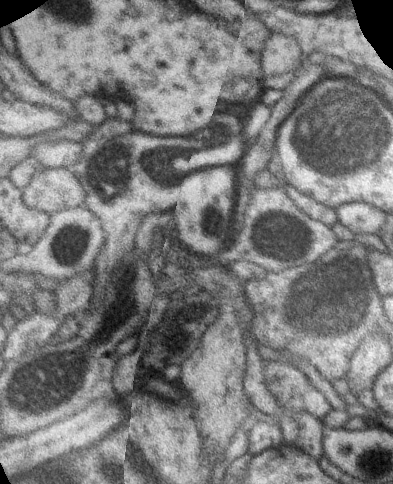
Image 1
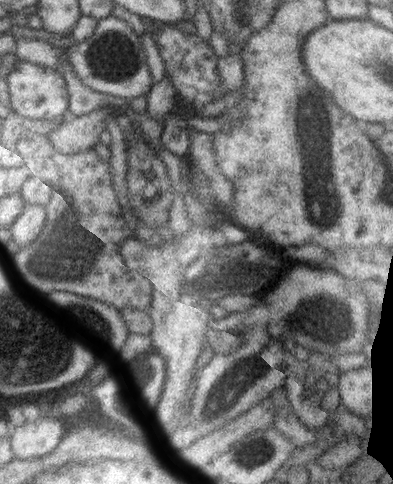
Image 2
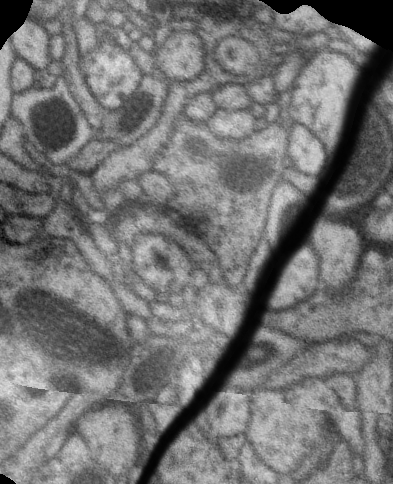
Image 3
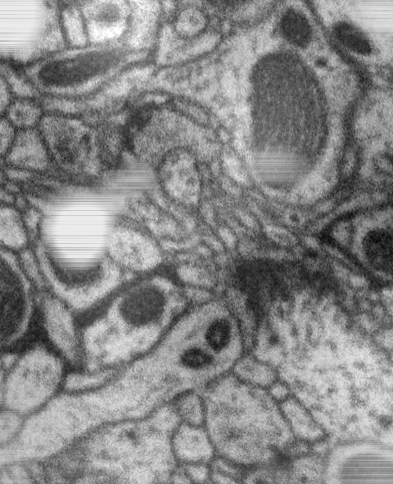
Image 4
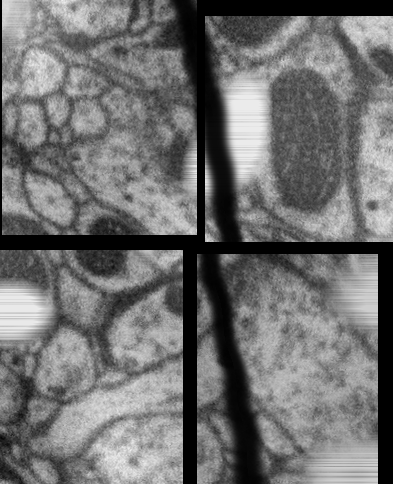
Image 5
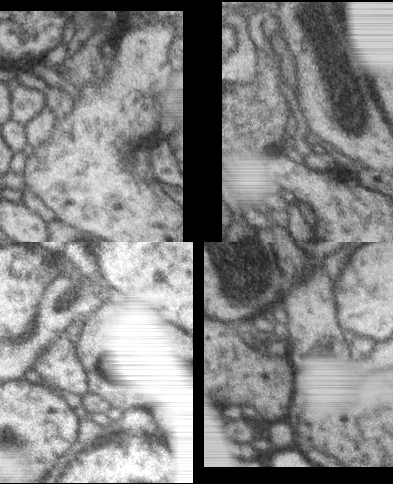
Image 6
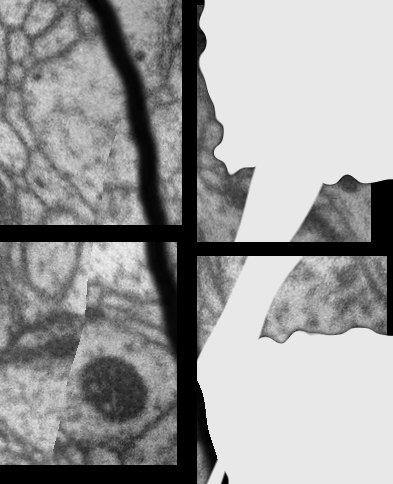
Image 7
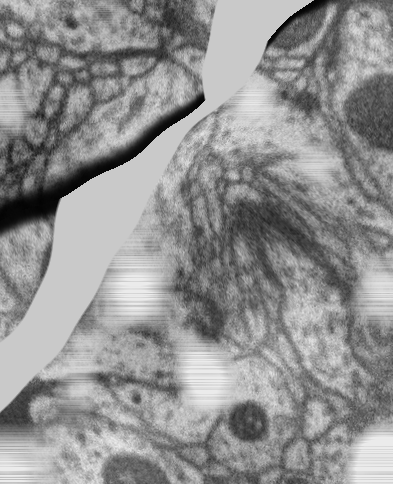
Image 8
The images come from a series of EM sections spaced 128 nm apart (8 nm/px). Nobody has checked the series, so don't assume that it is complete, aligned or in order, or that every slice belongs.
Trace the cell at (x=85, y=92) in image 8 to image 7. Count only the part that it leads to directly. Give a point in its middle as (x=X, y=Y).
(x=54, y=44)

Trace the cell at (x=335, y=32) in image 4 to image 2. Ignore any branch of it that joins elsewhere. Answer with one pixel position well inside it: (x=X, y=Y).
(x=364, y=68)

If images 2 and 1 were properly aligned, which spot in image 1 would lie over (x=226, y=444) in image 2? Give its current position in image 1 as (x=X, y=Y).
(x=101, y=238)

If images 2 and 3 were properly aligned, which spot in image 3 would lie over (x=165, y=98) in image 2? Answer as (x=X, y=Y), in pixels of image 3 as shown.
(x=59, y=192)

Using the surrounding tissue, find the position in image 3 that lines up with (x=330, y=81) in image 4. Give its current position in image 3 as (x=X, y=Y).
(x=8, y=354)

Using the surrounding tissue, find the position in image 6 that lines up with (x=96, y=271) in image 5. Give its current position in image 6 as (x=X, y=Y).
(x=320, y=242)

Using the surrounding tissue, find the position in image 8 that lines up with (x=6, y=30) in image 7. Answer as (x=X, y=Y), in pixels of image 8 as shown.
(x=29, y=119)

